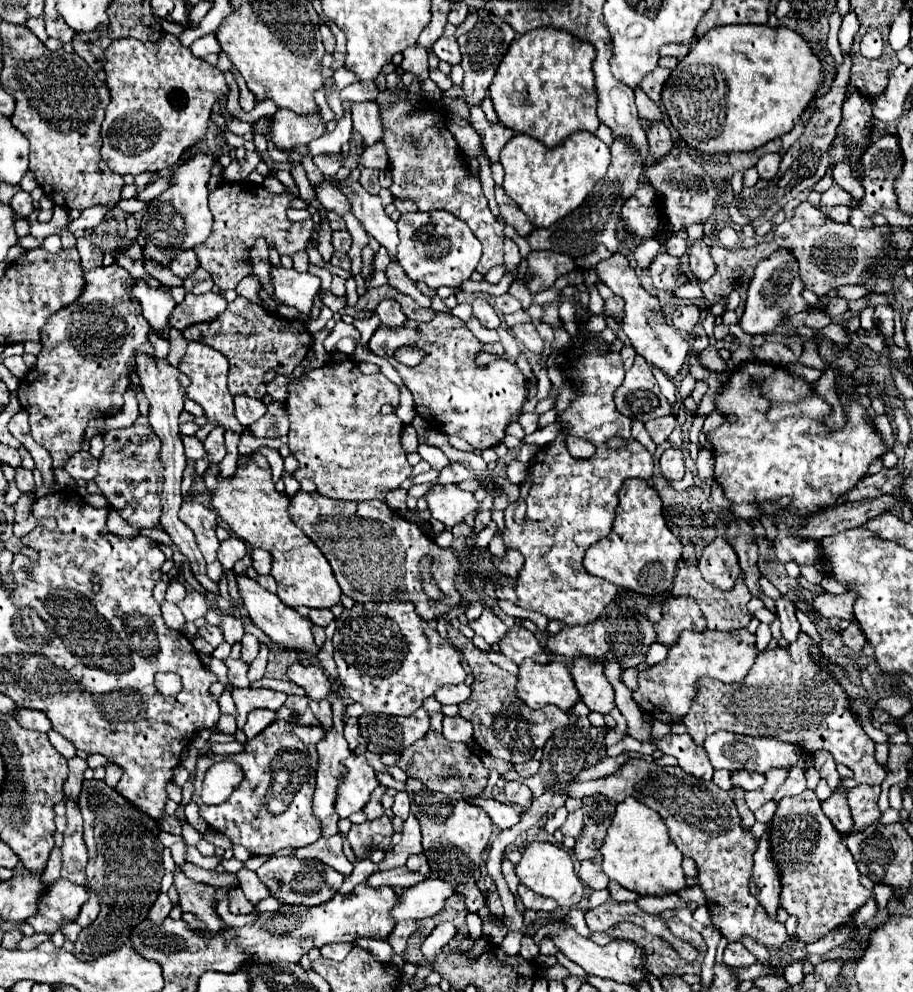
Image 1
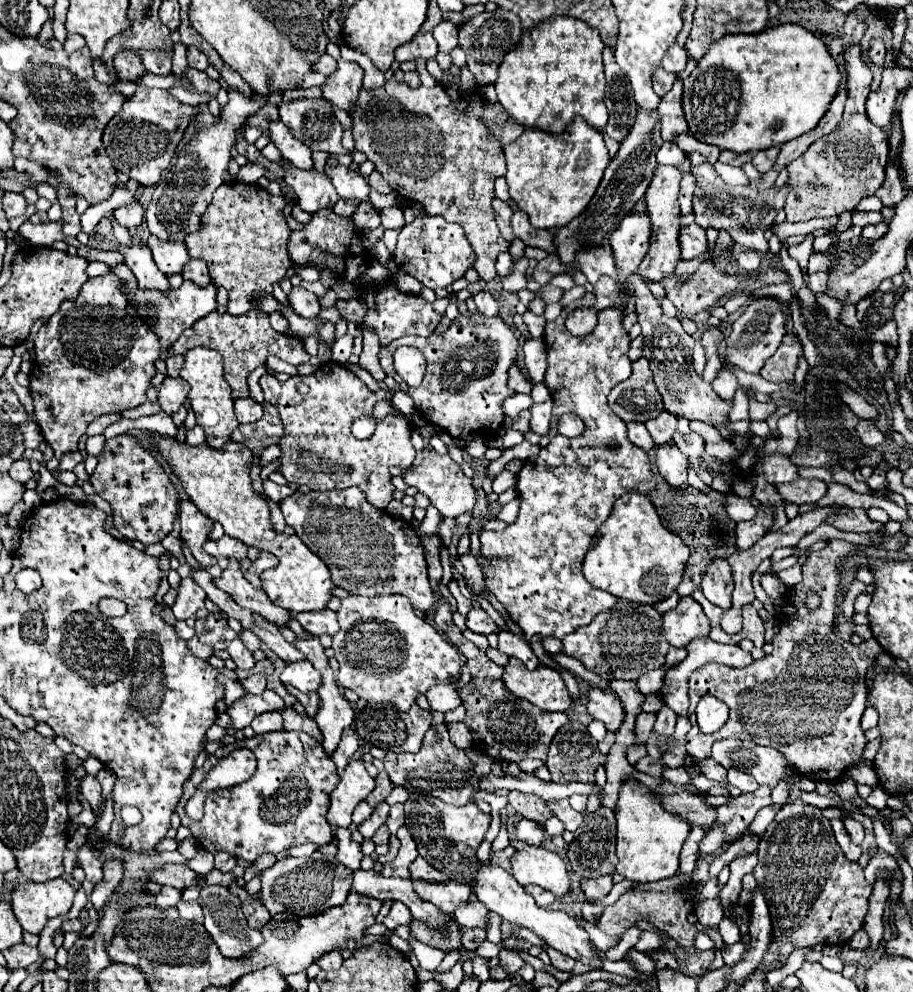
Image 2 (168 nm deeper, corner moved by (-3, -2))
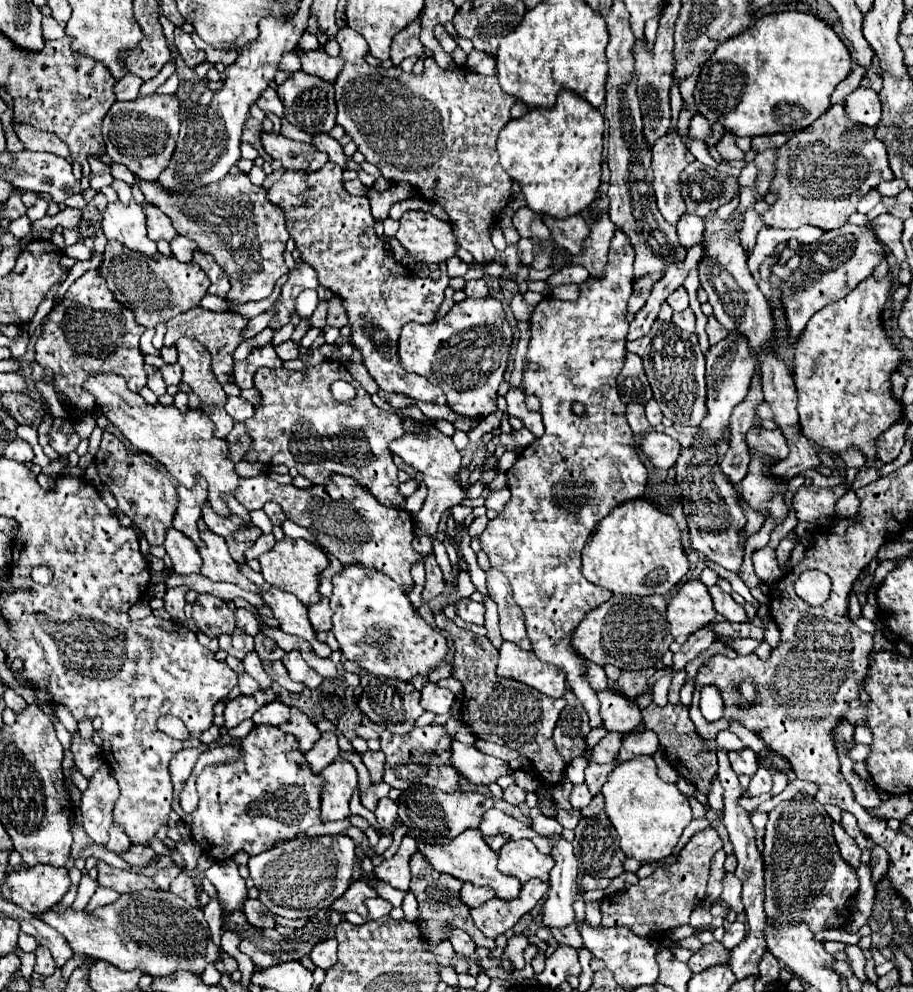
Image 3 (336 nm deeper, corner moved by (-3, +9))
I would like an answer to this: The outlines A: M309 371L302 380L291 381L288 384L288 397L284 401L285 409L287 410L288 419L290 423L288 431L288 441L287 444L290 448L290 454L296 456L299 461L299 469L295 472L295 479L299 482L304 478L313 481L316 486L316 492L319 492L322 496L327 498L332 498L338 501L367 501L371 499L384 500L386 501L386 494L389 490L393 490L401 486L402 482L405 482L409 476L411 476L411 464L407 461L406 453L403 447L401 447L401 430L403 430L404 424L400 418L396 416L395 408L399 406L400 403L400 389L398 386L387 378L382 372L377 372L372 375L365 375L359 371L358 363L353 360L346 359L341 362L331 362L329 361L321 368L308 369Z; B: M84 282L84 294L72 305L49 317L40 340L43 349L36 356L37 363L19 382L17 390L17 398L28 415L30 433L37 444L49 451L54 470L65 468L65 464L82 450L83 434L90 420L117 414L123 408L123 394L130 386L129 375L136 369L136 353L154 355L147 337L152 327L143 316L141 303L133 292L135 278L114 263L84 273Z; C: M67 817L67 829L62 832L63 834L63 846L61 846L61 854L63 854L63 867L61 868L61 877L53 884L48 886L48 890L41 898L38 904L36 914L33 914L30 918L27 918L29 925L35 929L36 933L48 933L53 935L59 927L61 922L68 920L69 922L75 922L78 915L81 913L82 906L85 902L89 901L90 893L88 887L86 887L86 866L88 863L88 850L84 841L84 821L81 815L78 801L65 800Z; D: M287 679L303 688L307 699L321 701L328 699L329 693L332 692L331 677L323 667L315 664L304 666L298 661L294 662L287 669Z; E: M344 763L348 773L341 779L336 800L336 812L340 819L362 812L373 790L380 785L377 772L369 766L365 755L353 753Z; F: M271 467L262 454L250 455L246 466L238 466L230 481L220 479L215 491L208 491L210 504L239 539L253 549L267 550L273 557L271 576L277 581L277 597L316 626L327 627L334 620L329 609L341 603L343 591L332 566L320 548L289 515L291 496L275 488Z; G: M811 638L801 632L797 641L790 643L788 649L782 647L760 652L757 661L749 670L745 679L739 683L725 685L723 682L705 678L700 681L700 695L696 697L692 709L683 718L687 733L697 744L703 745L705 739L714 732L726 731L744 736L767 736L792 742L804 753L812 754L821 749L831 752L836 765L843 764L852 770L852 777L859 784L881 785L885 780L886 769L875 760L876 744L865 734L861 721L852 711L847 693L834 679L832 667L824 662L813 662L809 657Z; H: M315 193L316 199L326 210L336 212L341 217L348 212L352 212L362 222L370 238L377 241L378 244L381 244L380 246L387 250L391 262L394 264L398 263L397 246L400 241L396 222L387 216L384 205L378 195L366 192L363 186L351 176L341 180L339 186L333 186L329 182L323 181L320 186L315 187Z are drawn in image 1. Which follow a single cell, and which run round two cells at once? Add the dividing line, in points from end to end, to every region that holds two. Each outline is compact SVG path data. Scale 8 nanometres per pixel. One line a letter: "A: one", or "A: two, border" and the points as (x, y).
A: one
B: one
C: two, border (60, 878), (62, 877), (85, 885)
D: one
E: one
F: two, border (296, 609), (299, 606), (324, 607), (328, 609)
G: one
H: two, border (338, 186), (347, 198), (352, 211)

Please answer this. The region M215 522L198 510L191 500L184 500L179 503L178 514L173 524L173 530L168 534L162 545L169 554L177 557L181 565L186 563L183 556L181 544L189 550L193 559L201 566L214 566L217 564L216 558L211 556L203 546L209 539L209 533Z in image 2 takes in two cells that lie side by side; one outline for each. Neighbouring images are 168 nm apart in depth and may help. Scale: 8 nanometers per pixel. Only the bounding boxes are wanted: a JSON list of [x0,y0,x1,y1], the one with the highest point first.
[[179,500,217,566],[162,509,186,565]]

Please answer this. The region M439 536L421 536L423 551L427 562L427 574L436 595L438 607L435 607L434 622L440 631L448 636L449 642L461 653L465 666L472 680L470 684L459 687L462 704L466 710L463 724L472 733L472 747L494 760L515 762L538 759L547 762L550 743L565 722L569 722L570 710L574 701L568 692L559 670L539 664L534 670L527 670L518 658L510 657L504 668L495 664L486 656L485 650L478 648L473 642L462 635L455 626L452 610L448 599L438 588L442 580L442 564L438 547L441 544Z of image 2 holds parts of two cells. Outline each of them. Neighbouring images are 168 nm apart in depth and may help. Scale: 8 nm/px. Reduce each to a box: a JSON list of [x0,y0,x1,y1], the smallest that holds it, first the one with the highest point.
[[421,536,570,762],[501,658,574,712]]

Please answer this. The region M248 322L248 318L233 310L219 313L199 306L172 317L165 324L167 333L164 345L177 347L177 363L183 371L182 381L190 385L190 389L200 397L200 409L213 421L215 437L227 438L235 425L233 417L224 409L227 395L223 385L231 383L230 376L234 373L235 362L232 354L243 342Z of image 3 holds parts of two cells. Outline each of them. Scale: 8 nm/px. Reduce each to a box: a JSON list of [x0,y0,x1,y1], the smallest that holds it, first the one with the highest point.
[[164,306,248,385],[176,337,235,438]]

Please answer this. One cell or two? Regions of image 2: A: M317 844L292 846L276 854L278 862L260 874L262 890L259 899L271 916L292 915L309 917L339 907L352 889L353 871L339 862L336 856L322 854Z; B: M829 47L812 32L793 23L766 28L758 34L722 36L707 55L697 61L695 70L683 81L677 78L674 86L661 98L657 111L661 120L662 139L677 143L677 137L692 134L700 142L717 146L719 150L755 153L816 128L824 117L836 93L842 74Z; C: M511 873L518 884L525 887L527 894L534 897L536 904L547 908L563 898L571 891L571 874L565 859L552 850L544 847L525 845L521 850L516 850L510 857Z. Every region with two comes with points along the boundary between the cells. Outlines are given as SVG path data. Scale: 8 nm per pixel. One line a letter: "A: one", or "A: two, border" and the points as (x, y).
A: two, border (317, 851), (315, 850), (309, 855), (301, 857), (285, 856), (278, 860)
B: two, border (683, 81), (681, 103), (689, 132)
C: two, border (525, 887), (528, 884), (534, 883), (551, 891), (557, 897)

